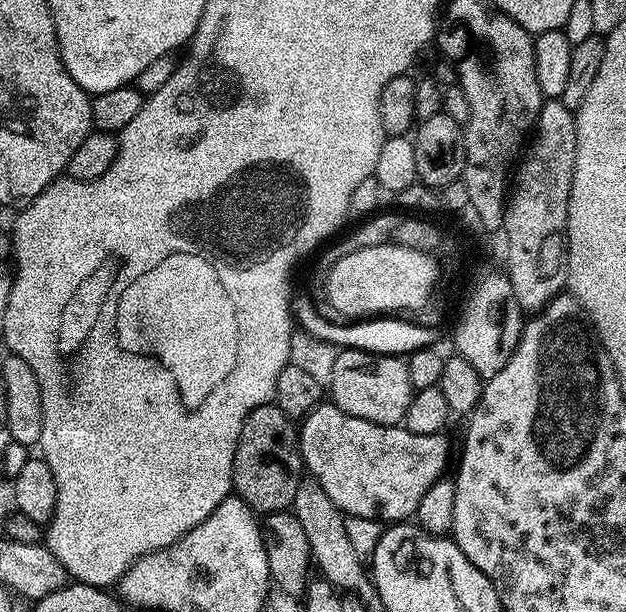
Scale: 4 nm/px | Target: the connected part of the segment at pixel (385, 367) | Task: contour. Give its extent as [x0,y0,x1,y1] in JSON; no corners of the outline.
[328,350,414,427]

